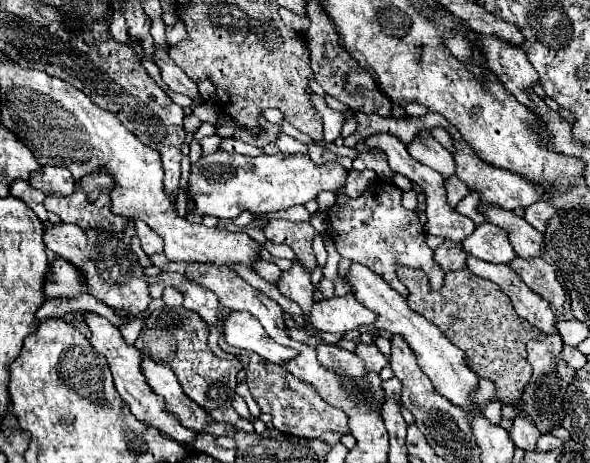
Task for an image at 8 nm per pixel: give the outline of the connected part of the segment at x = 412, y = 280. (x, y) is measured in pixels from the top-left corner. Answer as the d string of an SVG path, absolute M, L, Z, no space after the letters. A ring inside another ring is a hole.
M397 268L397 278L409 290L409 308L433 322L447 340L451 340L451 344L461 348L467 356L467 364L479 378L487 378L495 384L493 400L503 406L519 404L519 398L531 378L525 344L541 332L517 316L509 296L503 294L499 286L475 276L467 268L445 274L445 284L437 292L429 288L427 274L419 268Z

